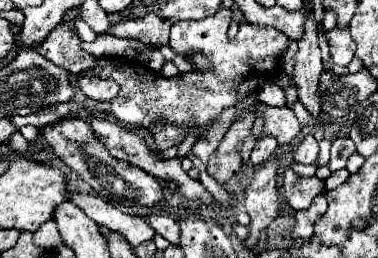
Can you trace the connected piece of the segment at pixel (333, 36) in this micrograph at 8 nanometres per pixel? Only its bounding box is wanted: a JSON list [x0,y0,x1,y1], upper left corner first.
[326,29,356,65]

